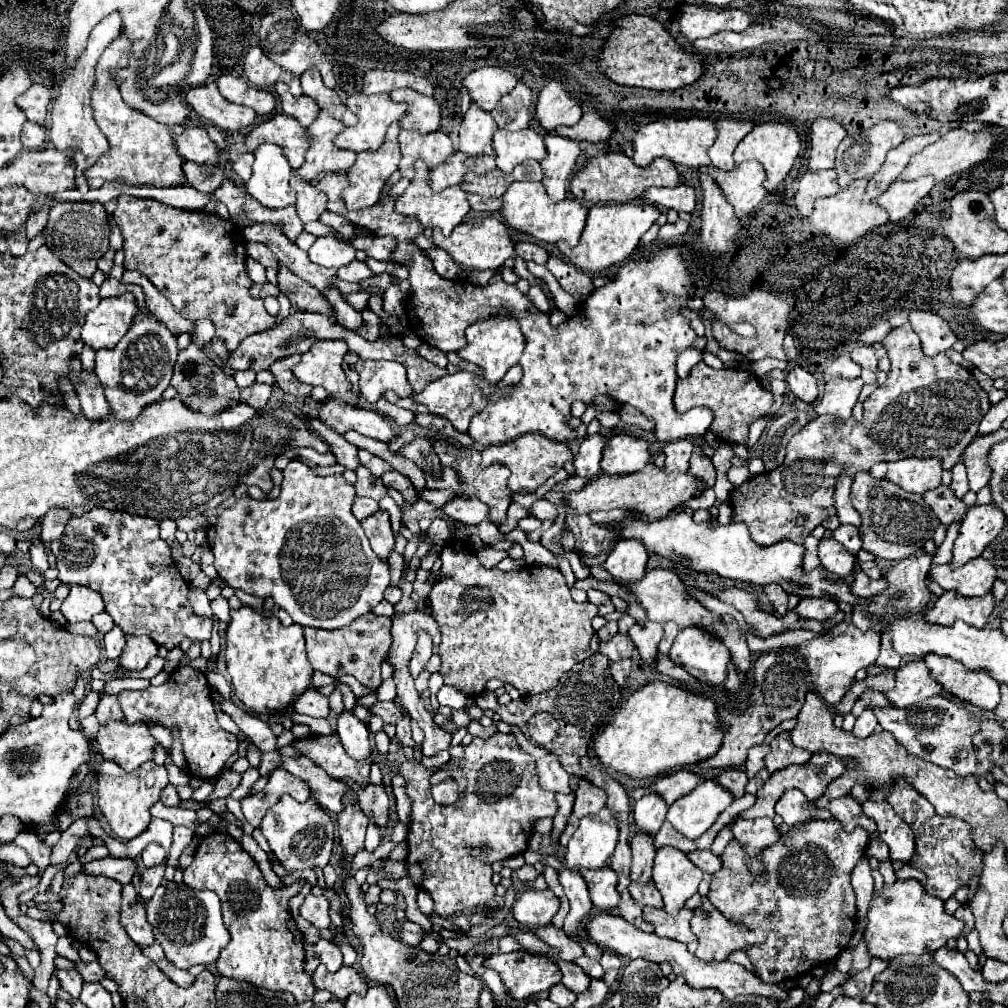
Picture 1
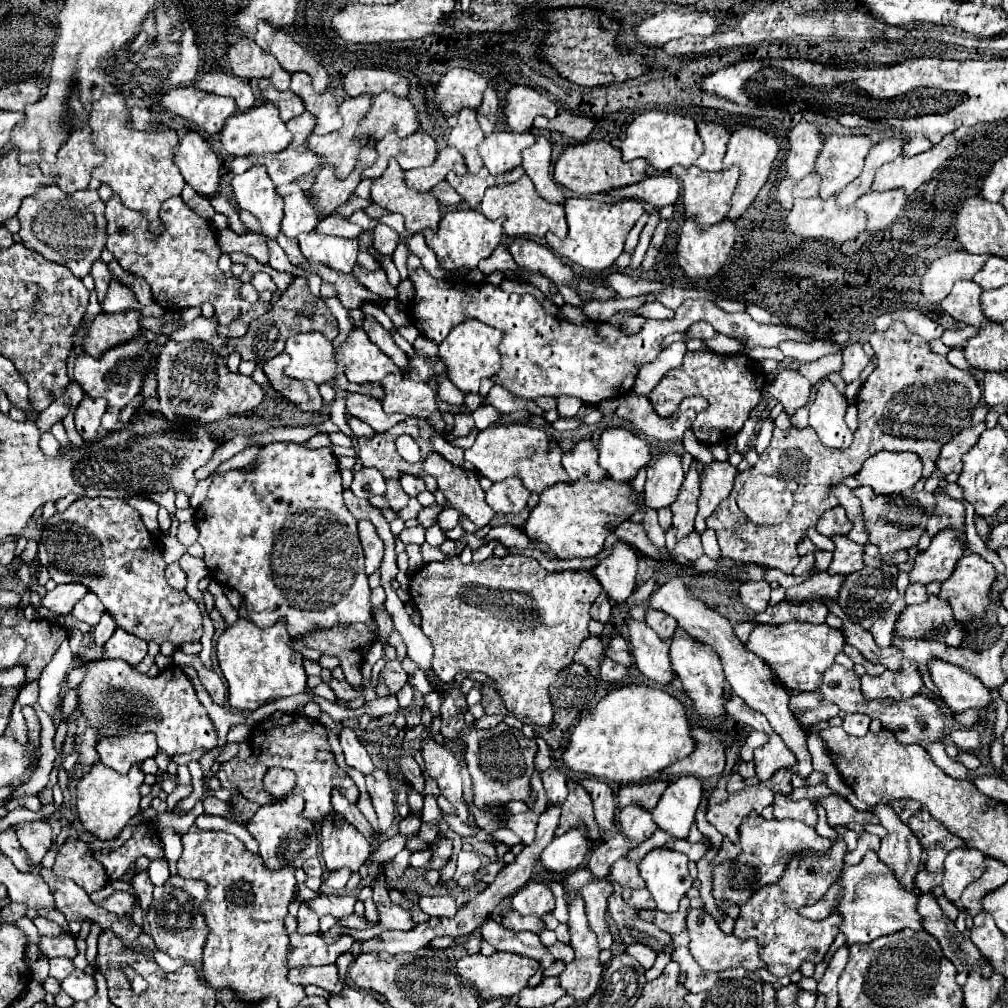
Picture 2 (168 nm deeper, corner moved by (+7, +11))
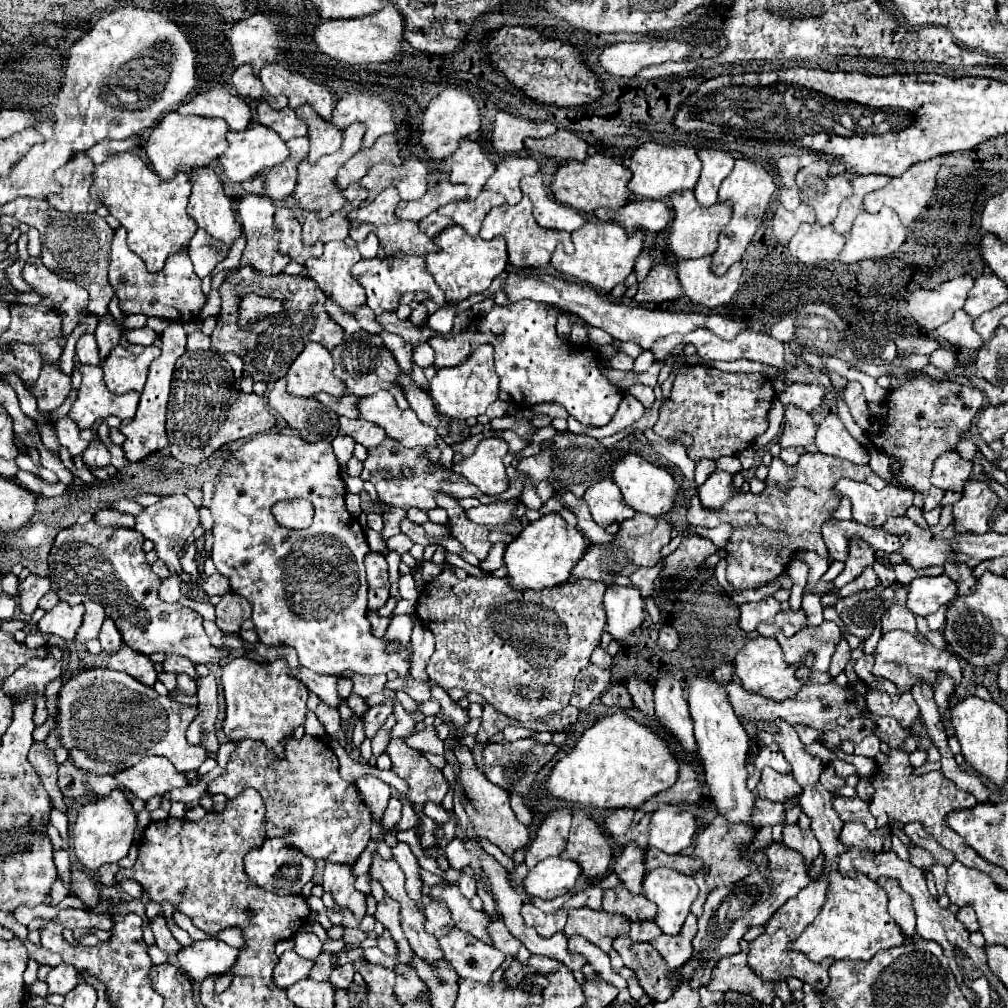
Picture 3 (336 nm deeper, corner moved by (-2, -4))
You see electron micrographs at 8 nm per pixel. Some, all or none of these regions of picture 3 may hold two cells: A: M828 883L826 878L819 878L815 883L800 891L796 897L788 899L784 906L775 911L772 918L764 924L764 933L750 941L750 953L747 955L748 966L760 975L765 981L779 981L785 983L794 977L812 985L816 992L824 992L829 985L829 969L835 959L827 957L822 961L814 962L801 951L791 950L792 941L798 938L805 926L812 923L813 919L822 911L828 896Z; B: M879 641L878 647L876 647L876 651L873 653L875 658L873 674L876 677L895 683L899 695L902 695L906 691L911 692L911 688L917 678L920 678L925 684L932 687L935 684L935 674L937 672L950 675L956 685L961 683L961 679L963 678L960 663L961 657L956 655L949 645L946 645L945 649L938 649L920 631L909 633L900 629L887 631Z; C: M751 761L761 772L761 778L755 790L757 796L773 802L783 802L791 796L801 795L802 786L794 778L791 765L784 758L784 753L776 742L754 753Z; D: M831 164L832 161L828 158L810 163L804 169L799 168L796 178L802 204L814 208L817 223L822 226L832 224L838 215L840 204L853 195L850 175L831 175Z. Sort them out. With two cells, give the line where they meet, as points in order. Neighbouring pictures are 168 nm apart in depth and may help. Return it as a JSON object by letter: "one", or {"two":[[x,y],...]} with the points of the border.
{"A":"one","B":"one","C":{"two":[[760,771],[765,767],[771,767],[779,772],[790,772]]},"D":"one"}

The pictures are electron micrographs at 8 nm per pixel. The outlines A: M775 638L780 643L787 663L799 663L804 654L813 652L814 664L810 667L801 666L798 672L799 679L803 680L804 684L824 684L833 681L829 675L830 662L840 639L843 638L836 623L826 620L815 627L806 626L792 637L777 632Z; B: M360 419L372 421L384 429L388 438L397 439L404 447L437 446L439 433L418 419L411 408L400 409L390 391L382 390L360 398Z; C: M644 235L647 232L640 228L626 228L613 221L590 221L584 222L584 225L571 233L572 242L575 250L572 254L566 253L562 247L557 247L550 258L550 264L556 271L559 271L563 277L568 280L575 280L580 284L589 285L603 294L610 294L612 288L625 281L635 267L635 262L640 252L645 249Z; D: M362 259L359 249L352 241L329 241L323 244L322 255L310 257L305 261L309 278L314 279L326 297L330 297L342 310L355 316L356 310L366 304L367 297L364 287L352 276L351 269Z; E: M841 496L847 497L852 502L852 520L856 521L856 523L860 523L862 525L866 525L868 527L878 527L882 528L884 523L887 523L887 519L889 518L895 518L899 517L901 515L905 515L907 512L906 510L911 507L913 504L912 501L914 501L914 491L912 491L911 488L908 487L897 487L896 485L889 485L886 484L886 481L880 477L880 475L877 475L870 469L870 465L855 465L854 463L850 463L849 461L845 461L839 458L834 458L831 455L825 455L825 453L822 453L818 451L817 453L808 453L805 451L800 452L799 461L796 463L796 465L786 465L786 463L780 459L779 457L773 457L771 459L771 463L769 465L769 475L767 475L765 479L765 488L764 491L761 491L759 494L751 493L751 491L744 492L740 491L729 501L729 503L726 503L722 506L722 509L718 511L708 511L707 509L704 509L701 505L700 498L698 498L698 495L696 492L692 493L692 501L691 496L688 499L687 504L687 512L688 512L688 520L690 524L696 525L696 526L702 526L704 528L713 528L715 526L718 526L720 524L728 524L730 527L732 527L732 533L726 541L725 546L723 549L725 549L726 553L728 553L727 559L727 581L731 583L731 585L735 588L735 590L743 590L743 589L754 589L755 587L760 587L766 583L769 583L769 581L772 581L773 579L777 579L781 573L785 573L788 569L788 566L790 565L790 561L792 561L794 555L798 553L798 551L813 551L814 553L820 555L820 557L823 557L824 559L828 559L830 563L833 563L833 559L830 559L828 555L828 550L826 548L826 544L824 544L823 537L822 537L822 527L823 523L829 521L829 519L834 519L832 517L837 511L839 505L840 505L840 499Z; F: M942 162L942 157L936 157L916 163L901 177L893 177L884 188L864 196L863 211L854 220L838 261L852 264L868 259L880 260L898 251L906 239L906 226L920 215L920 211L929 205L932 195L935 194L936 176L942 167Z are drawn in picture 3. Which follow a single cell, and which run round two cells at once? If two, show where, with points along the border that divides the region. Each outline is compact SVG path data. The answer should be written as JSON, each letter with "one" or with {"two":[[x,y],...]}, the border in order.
{"A":"one","B":"one","C":"one","D":"one","E":{"two":[[886,486],[877,489],[864,481],[842,478],[834,486],[841,495]]},"F":{"two":[[863,211],[875,212],[882,207],[890,207],[905,226]]}}

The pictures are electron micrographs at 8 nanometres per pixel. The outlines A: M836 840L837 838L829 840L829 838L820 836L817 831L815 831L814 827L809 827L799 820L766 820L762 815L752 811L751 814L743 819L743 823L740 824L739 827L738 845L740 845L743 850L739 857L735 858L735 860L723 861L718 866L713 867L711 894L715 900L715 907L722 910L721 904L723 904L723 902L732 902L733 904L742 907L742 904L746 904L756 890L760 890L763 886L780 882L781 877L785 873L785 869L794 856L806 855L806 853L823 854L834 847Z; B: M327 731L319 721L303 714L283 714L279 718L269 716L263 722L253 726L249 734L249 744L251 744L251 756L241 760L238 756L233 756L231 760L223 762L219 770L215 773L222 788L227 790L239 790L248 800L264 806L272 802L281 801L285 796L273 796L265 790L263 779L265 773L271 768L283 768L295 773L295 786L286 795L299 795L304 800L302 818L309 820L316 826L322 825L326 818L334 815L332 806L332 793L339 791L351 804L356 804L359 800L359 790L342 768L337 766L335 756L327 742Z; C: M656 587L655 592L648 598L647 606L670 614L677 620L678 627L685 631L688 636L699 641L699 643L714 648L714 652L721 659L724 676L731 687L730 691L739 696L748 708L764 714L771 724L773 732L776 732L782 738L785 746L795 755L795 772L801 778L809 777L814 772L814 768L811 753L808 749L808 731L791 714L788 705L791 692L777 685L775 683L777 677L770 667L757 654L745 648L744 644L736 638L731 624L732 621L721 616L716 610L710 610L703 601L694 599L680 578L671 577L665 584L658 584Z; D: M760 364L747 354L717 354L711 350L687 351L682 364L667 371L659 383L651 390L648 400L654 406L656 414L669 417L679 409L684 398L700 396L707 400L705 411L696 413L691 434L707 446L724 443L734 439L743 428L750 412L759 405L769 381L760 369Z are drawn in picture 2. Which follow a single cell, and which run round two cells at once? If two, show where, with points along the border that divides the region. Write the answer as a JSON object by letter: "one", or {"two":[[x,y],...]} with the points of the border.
{"A":"one","B":"one","C":"one","D":"one"}

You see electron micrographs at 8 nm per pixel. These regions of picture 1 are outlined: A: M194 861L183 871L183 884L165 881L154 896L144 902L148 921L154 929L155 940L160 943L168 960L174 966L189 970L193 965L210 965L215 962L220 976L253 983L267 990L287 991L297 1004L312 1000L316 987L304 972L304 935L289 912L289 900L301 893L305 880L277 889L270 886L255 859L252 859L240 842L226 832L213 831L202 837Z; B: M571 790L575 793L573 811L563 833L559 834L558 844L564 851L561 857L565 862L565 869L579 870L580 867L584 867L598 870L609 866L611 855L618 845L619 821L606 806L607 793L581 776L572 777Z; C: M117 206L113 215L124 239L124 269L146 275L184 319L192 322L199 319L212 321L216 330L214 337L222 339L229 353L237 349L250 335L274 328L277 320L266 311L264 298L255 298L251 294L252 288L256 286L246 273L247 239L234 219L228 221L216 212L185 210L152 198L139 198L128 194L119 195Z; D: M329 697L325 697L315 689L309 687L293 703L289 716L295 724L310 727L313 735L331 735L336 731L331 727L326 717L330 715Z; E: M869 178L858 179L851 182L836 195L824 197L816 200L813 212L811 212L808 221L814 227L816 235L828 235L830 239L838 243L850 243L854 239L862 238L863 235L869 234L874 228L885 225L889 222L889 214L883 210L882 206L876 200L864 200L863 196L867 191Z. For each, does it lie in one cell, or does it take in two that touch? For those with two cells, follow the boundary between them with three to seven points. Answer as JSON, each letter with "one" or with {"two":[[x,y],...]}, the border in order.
{"A":{"two":[[183,884],[196,889],[211,889],[220,901],[222,919],[230,938],[215,962]]},"B":{"two":[[605,806],[595,813],[587,814],[579,822],[563,848]]},"C":"one","D":{"two":[[290,710],[308,715],[325,718]]},"E":"one"}

